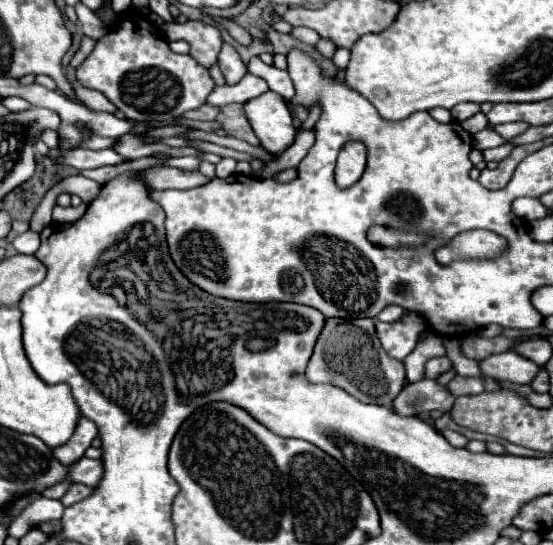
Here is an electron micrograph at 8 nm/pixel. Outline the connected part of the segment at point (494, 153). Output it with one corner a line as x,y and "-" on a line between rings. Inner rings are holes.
505,142
503,146
499,146
499,148
489,148
489,150
485,150
483,152
483,156
485,156
485,162
489,162
489,160
503,160
503,158
507,158
509,154
511,154
511,150
513,150
513,144
511,142

